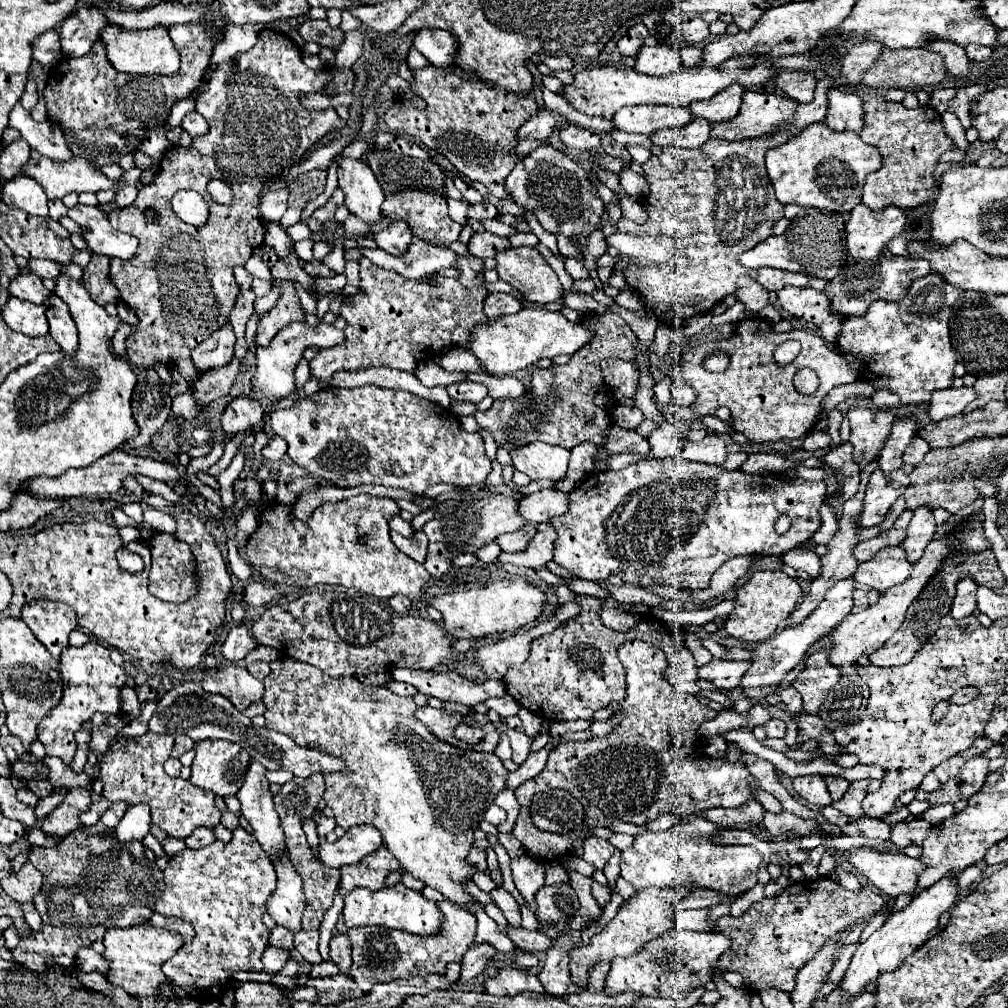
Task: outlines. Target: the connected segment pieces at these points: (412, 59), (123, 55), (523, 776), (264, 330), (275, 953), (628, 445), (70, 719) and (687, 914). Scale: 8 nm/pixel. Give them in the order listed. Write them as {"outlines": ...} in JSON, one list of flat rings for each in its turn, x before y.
{"outlines":[[[410,47,410,51,408,51,408,59,406,59,406,61,408,61,408,67,410,67,410,69,420,69,420,67,430,65,428,59,416,51,416,47]],[[118,25,106,27,100,39,106,43,108,61,114,65,114,69,122,73,148,73,148,75,174,75,180,69,180,57,176,47,172,45,172,39,168,35,168,29,164,25,156,25,152,29,120,29]],[[552,735,550,741,548,741,548,745,546,745,544,749,540,749,540,751,530,751,528,759,518,767,518,771,512,771,512,773,510,773,506,787,514,787,514,789,516,789,520,783,524,783,524,781,528,781,528,779,534,779,534,777,544,769,548,753,560,743,560,739,562,739,560,735]],[[274,279,272,287,280,291,280,299,276,301,276,305,268,313,264,313,260,317,256,343,262,345,262,347,266,347,274,339,274,335,278,331,282,331,284,327,288,327,290,323,306,321,306,313,300,305,294,283,286,281,286,279]],[[268,947,268,949,264,951,264,957,262,957,264,973,268,973,268,975,276,975,276,973,284,967,284,963,286,963,288,957,290,957,288,951,284,951,284,949,276,949,276,947]],[[610,425,606,429,602,449,608,453,634,453,634,455,644,455,644,457,650,451,648,441,644,437,640,437,636,431,622,429,616,425]],[[88,641,82,647,68,647,60,655,60,675,64,683,64,695,52,713,40,721,38,739,46,747,46,755,56,755,64,763,70,763,76,751,74,733,84,721,88,721,96,711,106,715,120,713,120,689,126,681,122,667,114,665,110,659,110,649,98,641]],[[694,909,694,911,680,911,676,913,674,921,676,927,680,929,690,929,690,931,708,931,708,909]]]}

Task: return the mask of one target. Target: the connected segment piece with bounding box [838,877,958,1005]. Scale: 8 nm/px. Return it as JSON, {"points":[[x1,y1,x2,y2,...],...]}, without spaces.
{"points":[[946,877,944,881,936,881,936,885,914,895,912,903,906,909,892,915,876,933,872,933,864,943,860,943,848,971,844,973,842,983,838,985,838,991,844,997,840,1005,848,1005,852,999,866,993,866,987,874,983,880,973,896,971,900,963,928,939,928,933,938,927,940,915,952,907,956,895,958,895,958,877]]}

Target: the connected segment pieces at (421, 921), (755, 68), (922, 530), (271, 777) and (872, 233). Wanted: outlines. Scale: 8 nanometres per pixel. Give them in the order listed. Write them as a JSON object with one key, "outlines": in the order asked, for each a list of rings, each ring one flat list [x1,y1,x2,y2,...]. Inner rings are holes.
{"outlines":[[[392,885,380,891,368,889,354,889,344,899,342,909,346,927,360,927,360,925,380,925,388,929,400,929,412,935,436,935,442,929,442,913,434,901,428,901,420,895,420,891,406,889,404,885]],[[732,57,724,65,716,69,700,67,700,69,688,69,682,73,672,73,664,77,650,77,636,73,634,69,628,67,600,67,600,69,586,69,578,71,574,75,574,83,564,87,564,95,568,103,586,115,600,115,606,119,612,119,612,115,626,107,626,105,644,105,644,103,654,103,654,105,678,105,678,107,688,107,694,101,706,101,712,99,716,93,724,91,728,85,738,83,744,89,758,87,768,83,774,75,776,69,772,67,772,57,752,57,752,65,744,65,744,57]],[[926,507,914,509,914,515,906,529,906,537,900,543,900,547,906,551,906,559,910,563,916,563,934,535,936,535,936,521,932,511]],[[266,771,266,779,270,783,278,783,278,785,284,785,288,781,294,779,294,775,290,771]],[[856,205,846,221,846,243,854,259,870,263,880,261,884,247,890,239,904,231,906,217,898,207,886,207,880,213,872,213,866,205]]]}

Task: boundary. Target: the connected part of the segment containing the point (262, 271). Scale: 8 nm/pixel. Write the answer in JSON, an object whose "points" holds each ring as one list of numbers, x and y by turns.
{"points":[[254,255,254,257,250,257,248,259,248,263,244,265,246,267,246,271,250,273,250,275,254,275,254,277,258,277,258,279,264,279,264,281,270,281,272,279,272,275,270,275,270,269]]}

